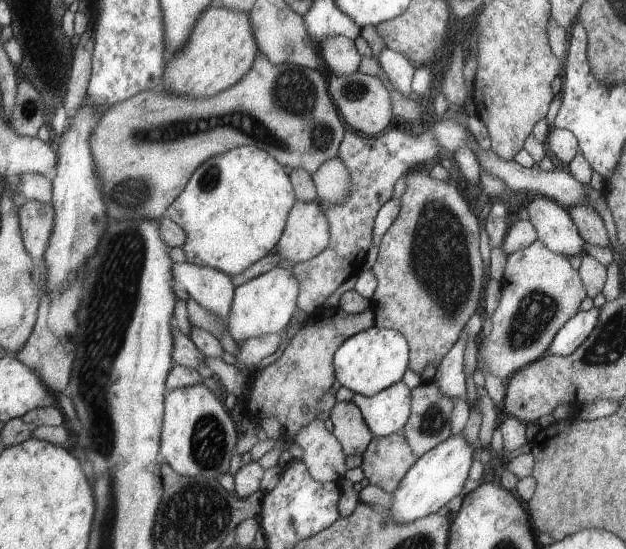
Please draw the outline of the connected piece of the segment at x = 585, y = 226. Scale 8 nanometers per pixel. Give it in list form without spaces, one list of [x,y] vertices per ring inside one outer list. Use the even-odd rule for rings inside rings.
[[[573,205],[568,211],[584,242],[603,247],[610,246],[603,219],[591,205]]]

